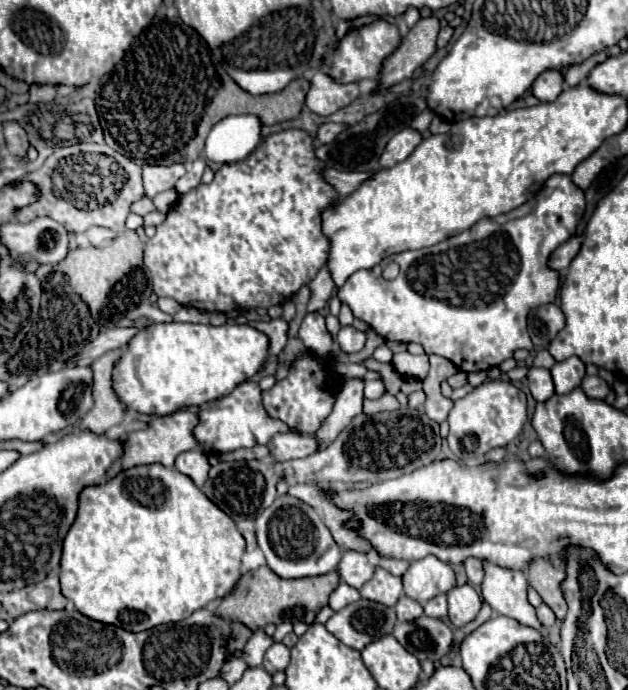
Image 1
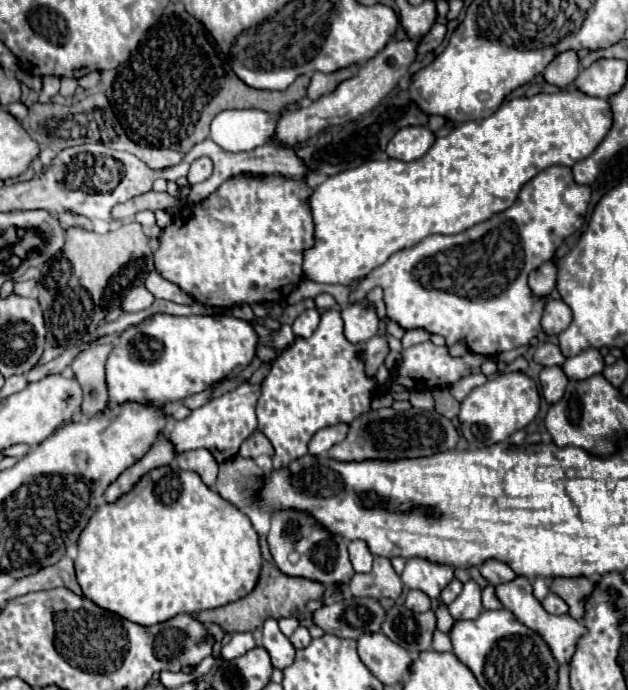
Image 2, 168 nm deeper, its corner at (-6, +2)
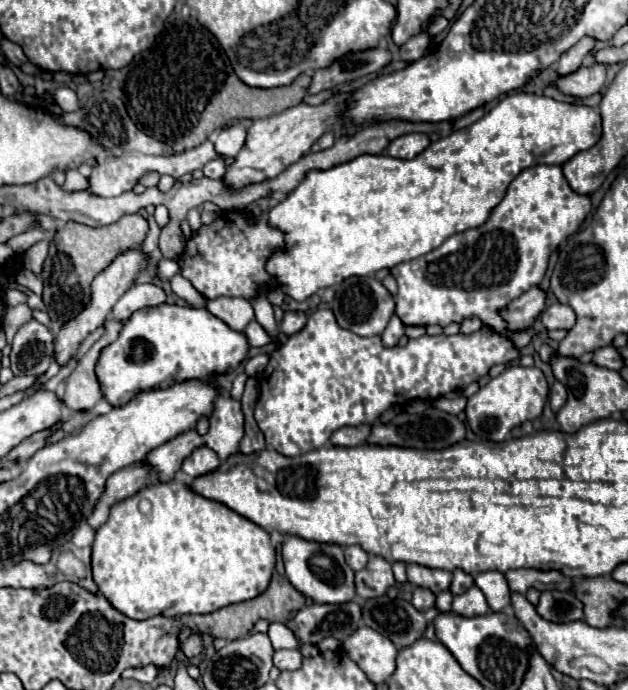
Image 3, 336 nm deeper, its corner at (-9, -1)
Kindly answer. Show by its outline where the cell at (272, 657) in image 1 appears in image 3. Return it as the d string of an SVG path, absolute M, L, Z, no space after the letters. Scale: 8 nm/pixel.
M278 649L274 653L274 665L280 669L280 671L294 671L302 665L302 655L298 649Z

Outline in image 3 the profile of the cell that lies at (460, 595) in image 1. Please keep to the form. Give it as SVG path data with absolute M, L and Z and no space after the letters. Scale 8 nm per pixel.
M474 585L466 593L456 595L452 601L452 611L464 617L476 617L476 615L486 615L490 611L484 593Z

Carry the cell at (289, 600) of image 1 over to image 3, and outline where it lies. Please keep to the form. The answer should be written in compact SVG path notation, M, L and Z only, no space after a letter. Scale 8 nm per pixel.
M276 575L268 589L250 599L250 601L242 601L242 603L234 603L234 605L226 605L214 613L208 613L208 615L182 615L180 617L180 625L196 631L196 633L208 633L208 635L214 635L214 637L220 637L220 639L240 639L244 635L248 635L254 627L254 623L258 619L268 619L268 621L278 621L278 623L288 623L288 619L300 611L300 607L304 607L304 595L298 593L292 583L286 579L286 577L280 577Z

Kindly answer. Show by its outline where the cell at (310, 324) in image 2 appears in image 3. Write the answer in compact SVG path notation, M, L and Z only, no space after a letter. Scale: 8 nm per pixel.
M286 311L280 321L280 331L284 335L292 335L292 331L300 331L304 323L306 323L306 315L302 311Z

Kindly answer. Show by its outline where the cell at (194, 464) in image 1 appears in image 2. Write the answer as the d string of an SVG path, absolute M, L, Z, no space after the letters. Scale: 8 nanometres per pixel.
M189 450L177 456L177 464L181 470L193 470L201 476L201 480L213 488L217 478L217 462L209 450Z

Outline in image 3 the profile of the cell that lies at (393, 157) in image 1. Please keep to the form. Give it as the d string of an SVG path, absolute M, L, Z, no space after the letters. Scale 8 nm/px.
M410 133L410 135L402 135L402 137L394 139L388 145L386 153L390 157L398 157L398 159L414 159L428 145L430 145L430 139L424 133Z

